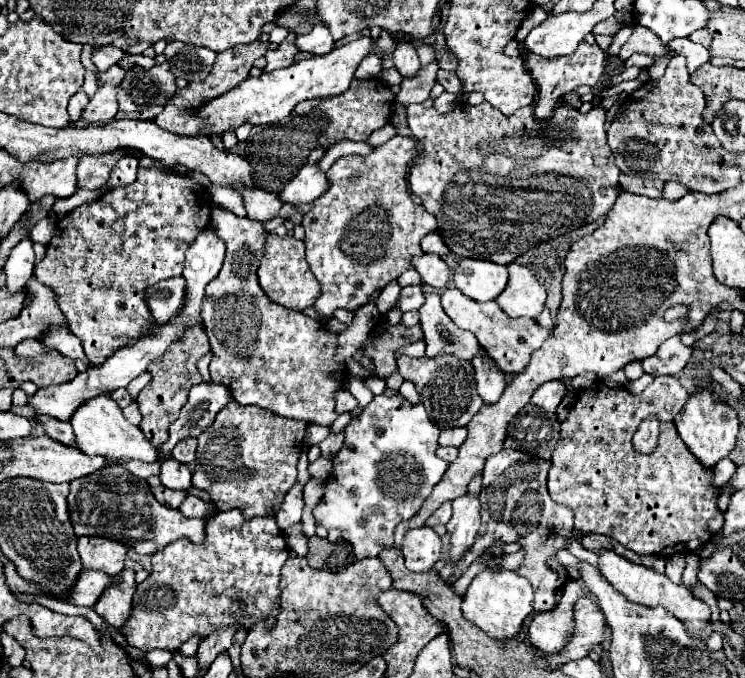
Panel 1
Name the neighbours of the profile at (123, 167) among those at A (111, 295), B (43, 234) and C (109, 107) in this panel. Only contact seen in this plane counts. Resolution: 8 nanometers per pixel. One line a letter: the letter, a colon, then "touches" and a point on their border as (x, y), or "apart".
A: touches (127, 183)
B: apart
C: apart

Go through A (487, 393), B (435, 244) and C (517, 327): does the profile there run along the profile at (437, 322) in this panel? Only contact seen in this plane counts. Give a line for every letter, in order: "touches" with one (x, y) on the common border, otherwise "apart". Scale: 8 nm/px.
A: touches (477, 354)
B: apart
C: touches (456, 324)

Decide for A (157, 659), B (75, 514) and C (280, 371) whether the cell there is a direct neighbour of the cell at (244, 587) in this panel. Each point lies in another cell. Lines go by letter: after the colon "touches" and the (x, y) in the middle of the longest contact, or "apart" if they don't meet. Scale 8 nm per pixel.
A: touches (159, 648)
B: touches (185, 538)
C: apart

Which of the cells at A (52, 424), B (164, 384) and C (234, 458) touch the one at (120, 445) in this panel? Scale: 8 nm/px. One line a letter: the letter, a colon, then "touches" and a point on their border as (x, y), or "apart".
A: touches (73, 432)
B: touches (147, 440)
C: apart

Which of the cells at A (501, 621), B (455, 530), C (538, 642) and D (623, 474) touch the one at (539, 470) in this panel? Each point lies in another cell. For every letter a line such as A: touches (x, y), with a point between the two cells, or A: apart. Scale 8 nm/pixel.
A: touches (531, 586)
B: touches (474, 538)
C: touches (555, 605)
D: touches (555, 501)

